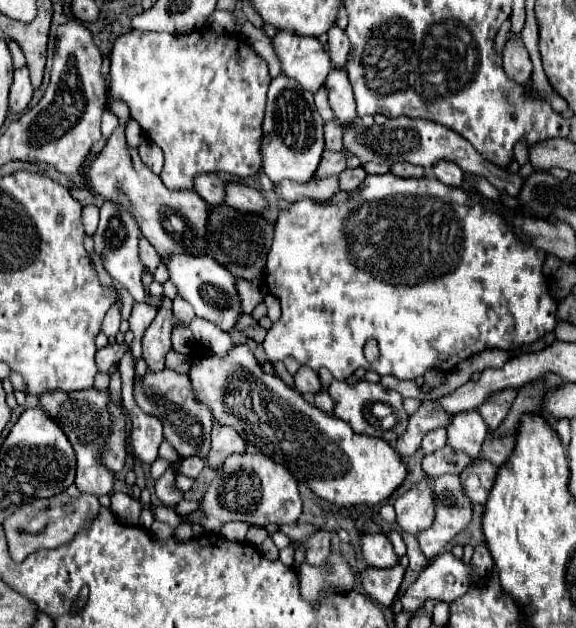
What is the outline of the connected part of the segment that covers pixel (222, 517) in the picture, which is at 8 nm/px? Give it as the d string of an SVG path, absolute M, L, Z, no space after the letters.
M254 452L254 454L232 454L226 458L222 470L216 472L206 492L200 498L198 512L204 516L198 520L204 532L216 534L218 526L240 520L240 522L296 522L302 514L302 500L298 494L296 478L288 472L286 466L274 462L272 458Z

